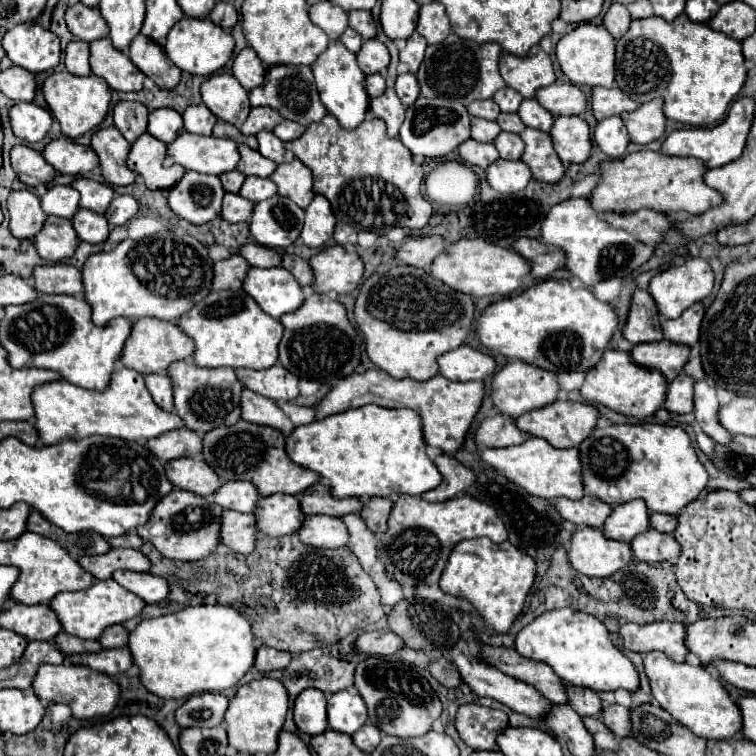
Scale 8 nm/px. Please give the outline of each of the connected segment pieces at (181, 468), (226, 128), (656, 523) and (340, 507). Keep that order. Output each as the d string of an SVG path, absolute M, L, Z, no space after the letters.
M177 458L165 464L165 472L173 486L195 492L199 496L211 496L221 486L219 476L211 472L211 466L207 466L203 460Z
M217 120L215 128L213 128L213 136L217 136L217 138L231 138L237 144L247 144L249 148L257 148L255 136L243 136L239 132L239 128L235 128L235 126L231 126L229 122L223 122L223 120Z
M651 514L651 526L659 532L673 532L677 526L677 516L669 514Z
M321 482L311 486L303 494L299 494L299 502L301 502L305 516L327 514L327 516L341 518L343 514L363 510L363 500L359 500L359 498L331 498L331 488Z

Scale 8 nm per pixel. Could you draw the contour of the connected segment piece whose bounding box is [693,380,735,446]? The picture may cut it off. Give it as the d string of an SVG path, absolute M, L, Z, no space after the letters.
M705 380L695 384L695 410L693 412L695 412L695 420L701 426L701 430L709 438L713 438L717 444L727 446L727 442L735 438L729 430L723 430L723 426L719 426L717 392L715 392L715 386L711 386Z

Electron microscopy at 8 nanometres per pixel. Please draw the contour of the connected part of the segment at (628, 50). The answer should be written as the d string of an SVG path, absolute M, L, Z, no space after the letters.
M685 14L677 16L673 22L667 22L659 16L633 20L627 34L623 34L623 38L617 40L617 56L615 56L617 86L625 94L629 94L639 106L653 98L663 98L665 116L677 122L685 122L693 126L709 126L721 120L729 104L733 102L733 98L739 94L745 76L747 70L743 64L741 42L729 38L727 34L719 34L717 30L711 30L707 24L691 22Z

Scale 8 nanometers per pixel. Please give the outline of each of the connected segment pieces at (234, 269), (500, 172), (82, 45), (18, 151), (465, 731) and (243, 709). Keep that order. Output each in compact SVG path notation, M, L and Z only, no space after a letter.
M235 254L227 260L215 262L213 270L213 290L239 290L243 286L243 278L251 268L247 266L247 260L243 256Z
M499 158L485 172L487 172L489 186L505 194L525 190L525 186L531 180L531 170L521 160L517 160L515 164L509 164L507 160Z
M81 40L69 42L65 48L65 66L75 76L89 76L89 44Z
M13 146L11 150L11 166L17 172L17 178L27 186L49 184L55 178L55 170L45 162L41 152L29 146Z
M465 704L455 714L455 728L461 740L473 750L499 750L495 738L507 726L509 722L503 710L479 704Z
M261 678L249 684L243 684L237 690L237 696L229 702L229 708L225 712L229 746L247 754L259 754L259 752L273 754L277 750L277 736L283 728L287 706L289 706L287 690L279 680Z

